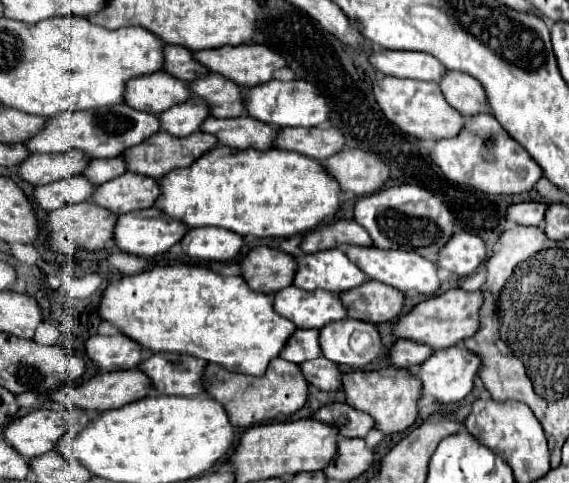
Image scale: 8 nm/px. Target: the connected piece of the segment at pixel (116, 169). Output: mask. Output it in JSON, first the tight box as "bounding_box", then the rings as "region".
{"bounding_box":[84,155,128,183],"region":[[[124,155],[114,157],[114,159],[94,159],[88,169],[84,171],[84,175],[92,181],[92,183],[106,183],[110,179],[116,179],[120,175],[124,175],[128,171],[128,163],[124,159]]]}

